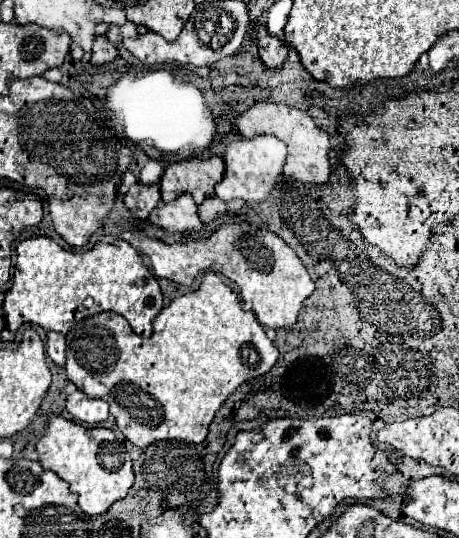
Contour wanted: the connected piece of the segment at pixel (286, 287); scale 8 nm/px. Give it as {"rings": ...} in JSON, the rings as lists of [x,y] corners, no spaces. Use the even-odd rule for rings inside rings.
{"rings":[[[123,223],[125,229],[123,237],[131,239],[133,245],[147,255],[151,261],[151,267],[159,279],[169,279],[179,285],[193,285],[193,281],[201,273],[219,273],[225,275],[229,281],[233,281],[243,301],[253,303],[253,311],[259,317],[259,321],[269,329],[291,329],[297,323],[297,315],[303,307],[303,301],[313,293],[315,283],[311,281],[307,269],[295,255],[295,251],[275,233],[261,231],[255,225],[237,223],[237,225],[223,225],[215,235],[211,235],[205,241],[185,241],[167,245],[163,241],[147,239],[139,231],[133,229],[133,225]]]}

